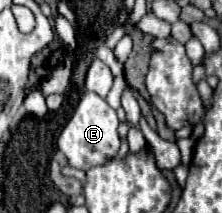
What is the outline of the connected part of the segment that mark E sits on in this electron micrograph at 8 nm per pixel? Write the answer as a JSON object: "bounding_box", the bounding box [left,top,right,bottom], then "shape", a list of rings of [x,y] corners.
{"bounding_box":[57,92,119,170],"shape":[[[85,92],[71,116],[71,120],[67,122],[67,126],[63,128],[57,146],[59,150],[65,154],[67,164],[79,170],[91,170],[93,166],[103,166],[105,162],[113,160],[119,152],[119,134],[117,134],[117,114],[115,110],[97,94],[93,92]]]}

